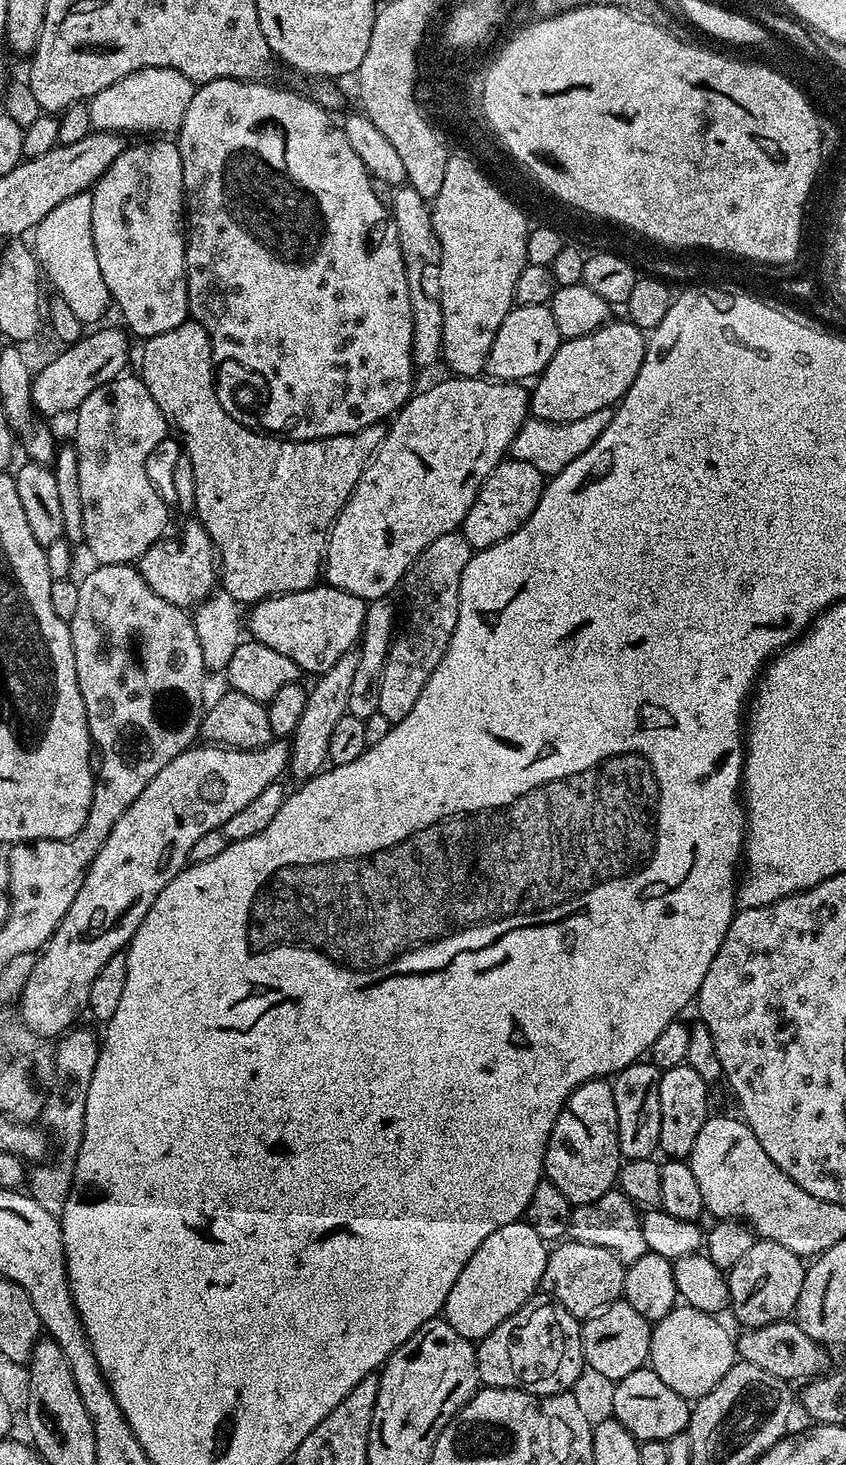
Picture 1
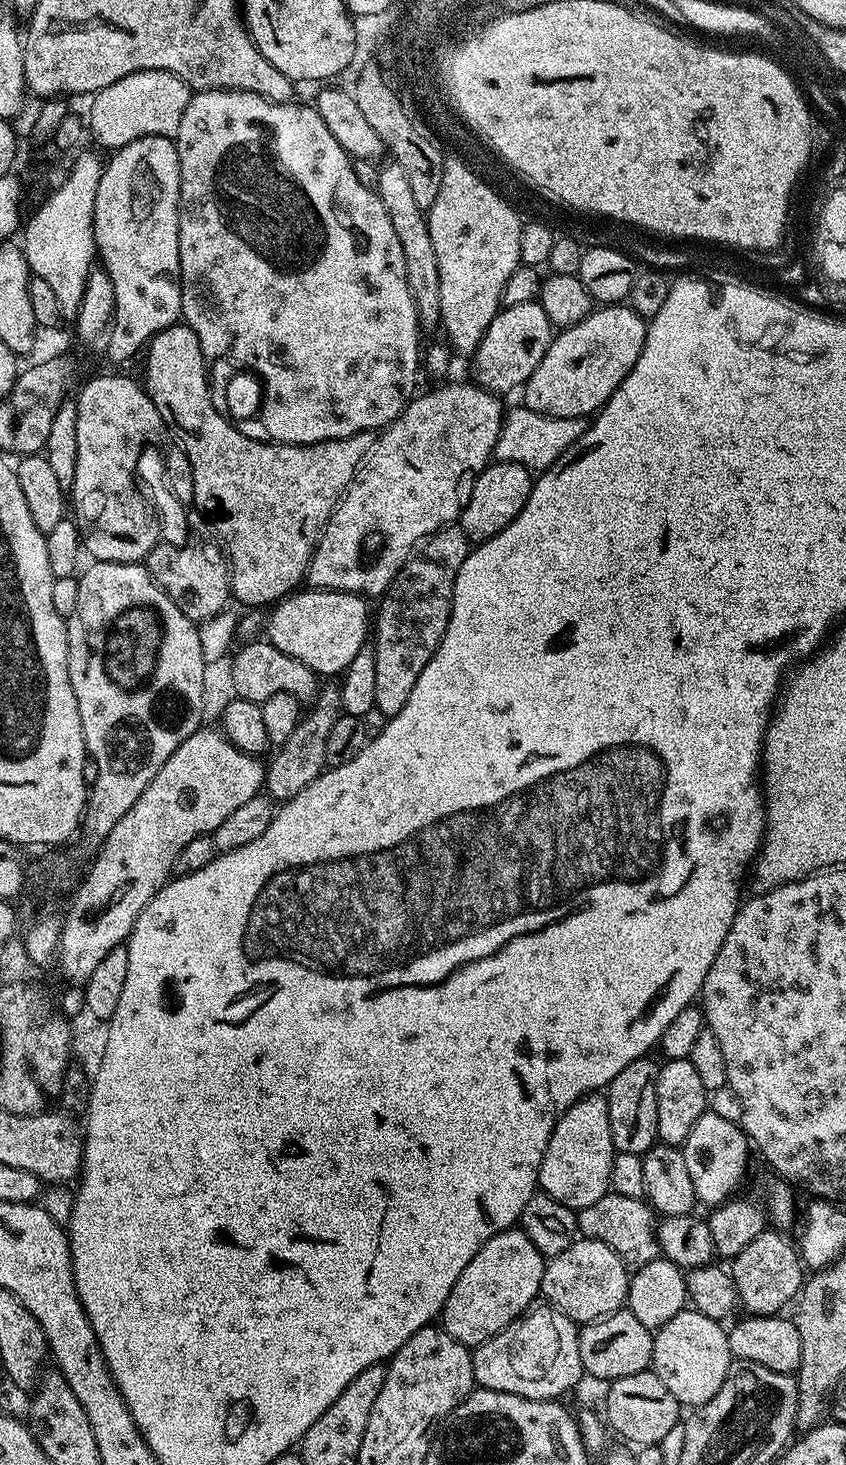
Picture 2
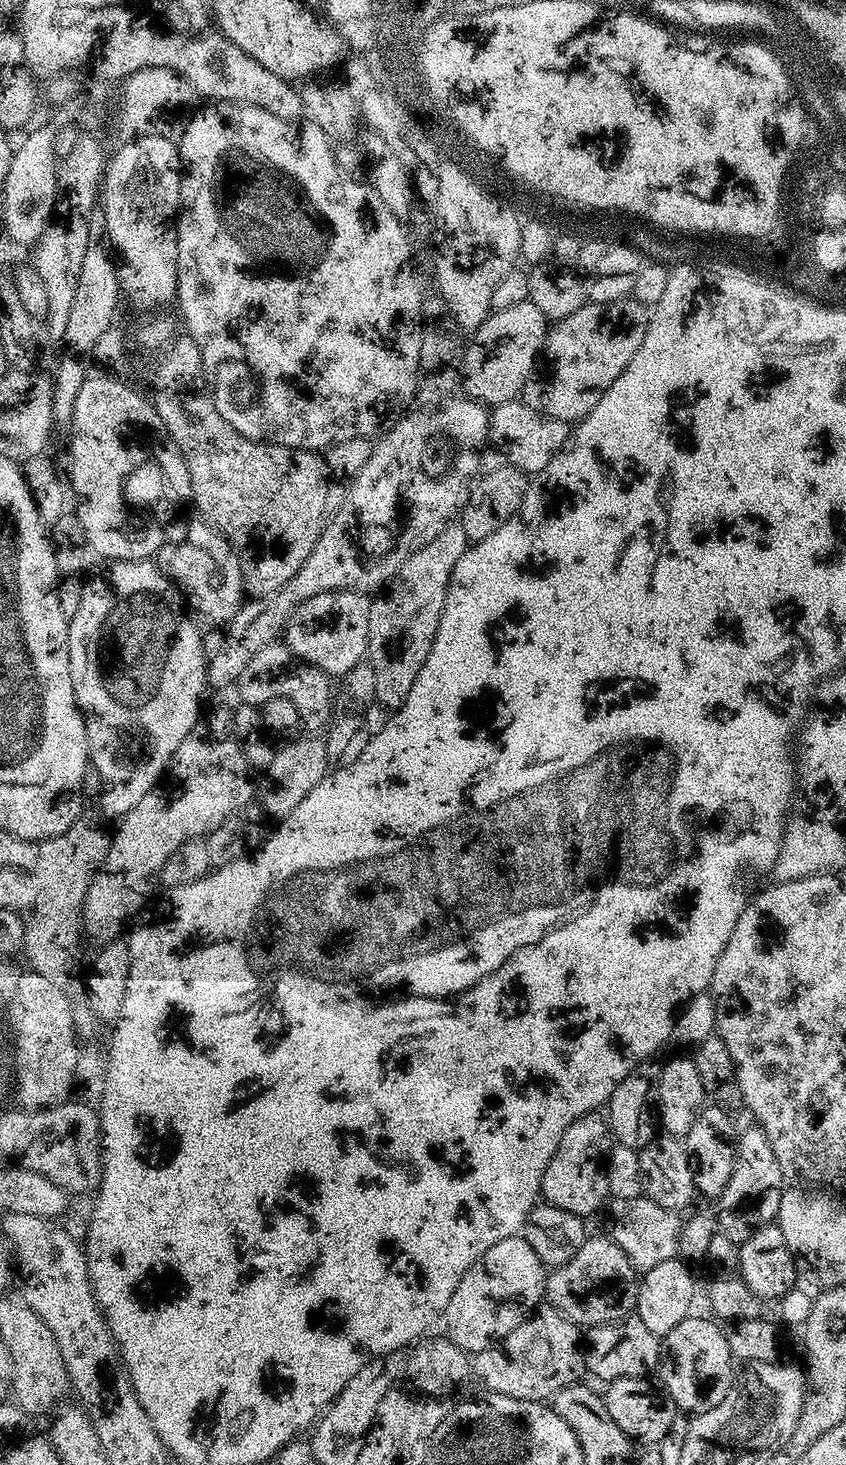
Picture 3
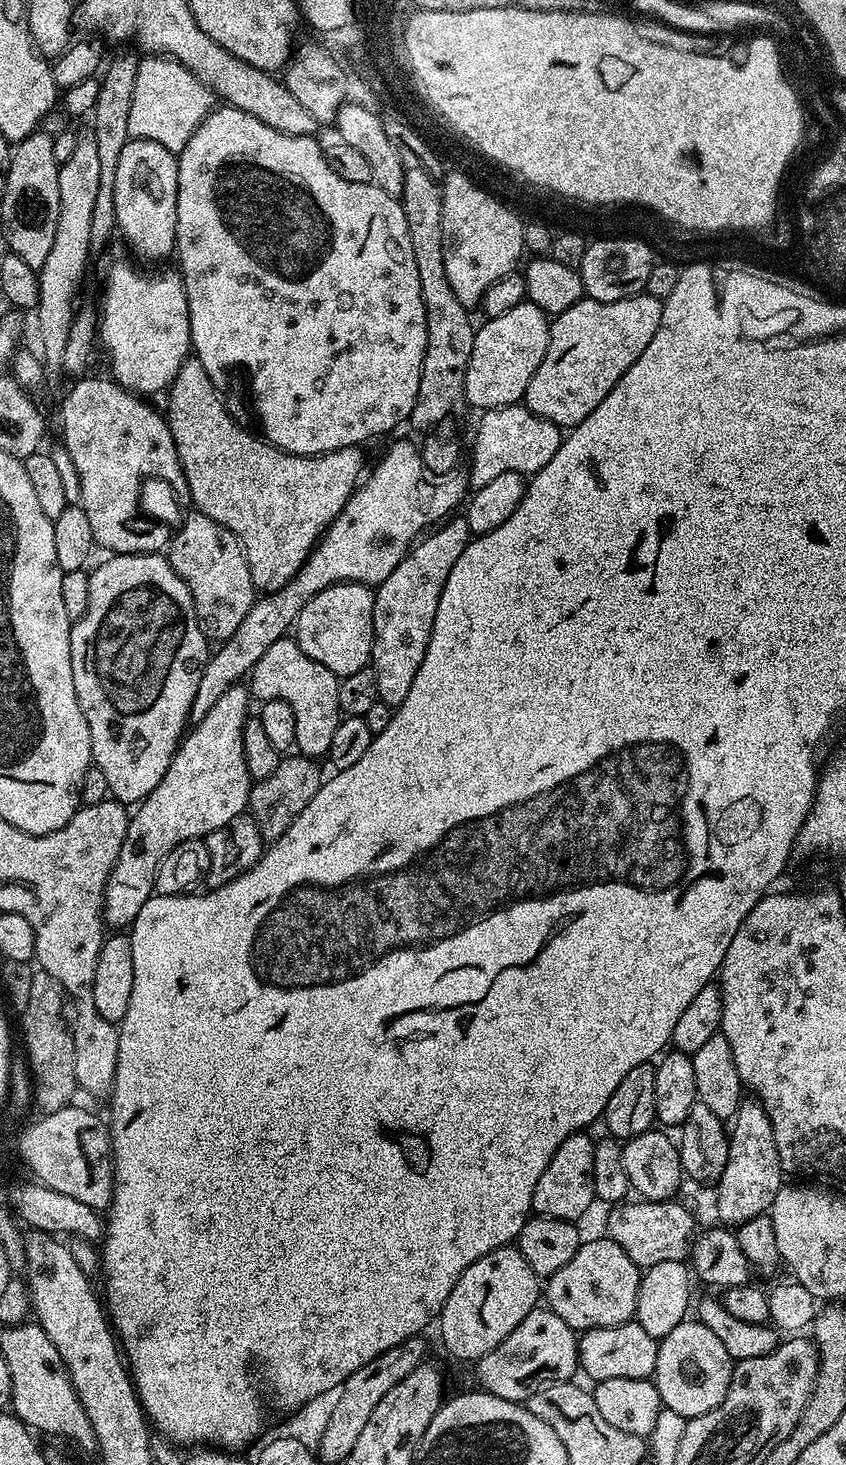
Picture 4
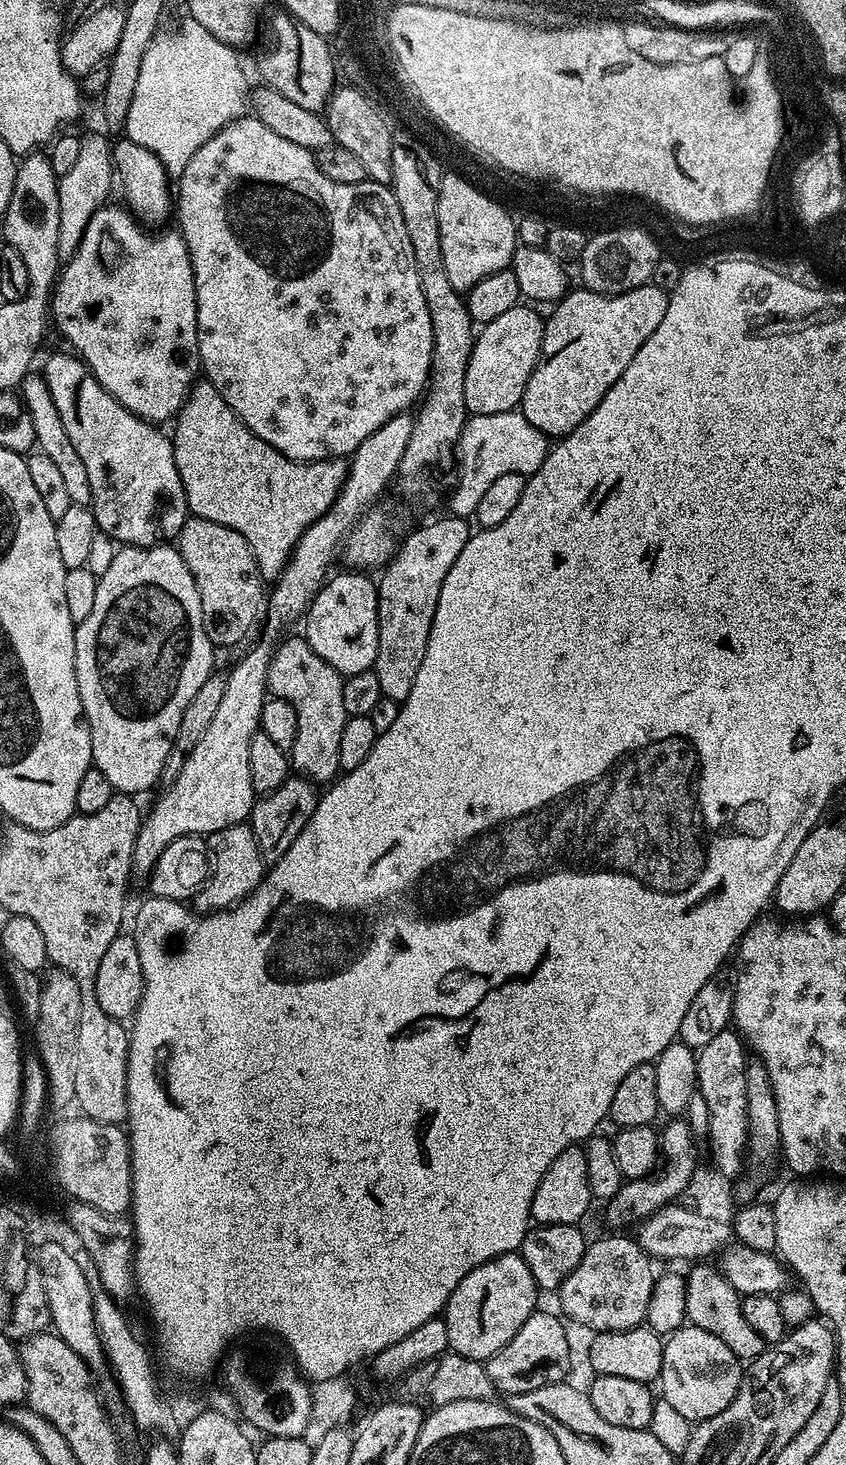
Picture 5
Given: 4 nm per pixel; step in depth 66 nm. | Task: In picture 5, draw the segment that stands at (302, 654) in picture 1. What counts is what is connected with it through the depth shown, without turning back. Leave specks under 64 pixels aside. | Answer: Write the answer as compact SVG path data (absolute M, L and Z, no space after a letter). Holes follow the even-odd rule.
M344 570L341 576L333 575L302 617L302 635L310 650L330 662L334 670L347 678L369 671L376 663L378 654L378 584L371 575L360 570Z

